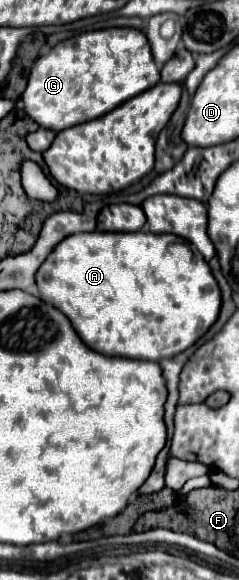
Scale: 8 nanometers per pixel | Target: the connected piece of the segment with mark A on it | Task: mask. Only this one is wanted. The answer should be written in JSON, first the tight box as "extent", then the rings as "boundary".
{"extent":[37,232,221,360],"boundary":[[[89,232],[89,234],[71,234],[69,238],[65,238],[65,242],[59,242],[53,250],[53,254],[49,254],[49,258],[43,262],[41,270],[37,272],[37,288],[39,288],[39,298],[43,298],[45,302],[57,306],[61,312],[65,312],[73,324],[73,328],[77,330],[77,334],[81,336],[81,340],[87,342],[89,348],[93,348],[95,352],[107,354],[107,356],[125,356],[125,358],[137,358],[137,360],[163,360],[163,358],[173,358],[177,354],[181,354],[183,350],[187,350],[189,346],[193,346],[217,320],[219,310],[221,310],[221,290],[217,280],[211,274],[209,264],[205,262],[205,258],[197,252],[191,250],[189,242],[175,236],[175,234],[153,234],[153,232]]]}

